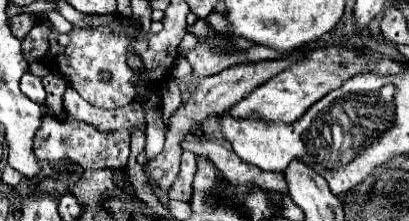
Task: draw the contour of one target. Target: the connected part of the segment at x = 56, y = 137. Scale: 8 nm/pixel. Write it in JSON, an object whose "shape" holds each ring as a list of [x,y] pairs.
{"shape":[[[41,103],[41,127],[37,129],[33,137],[33,153],[39,161],[71,161],[75,167],[85,169],[103,169],[103,167],[113,167],[113,169],[125,169],[127,159],[129,159],[129,143],[131,143],[131,133],[125,129],[121,131],[99,131],[89,123],[81,123],[73,117],[57,119],[51,115],[49,105]]]}

